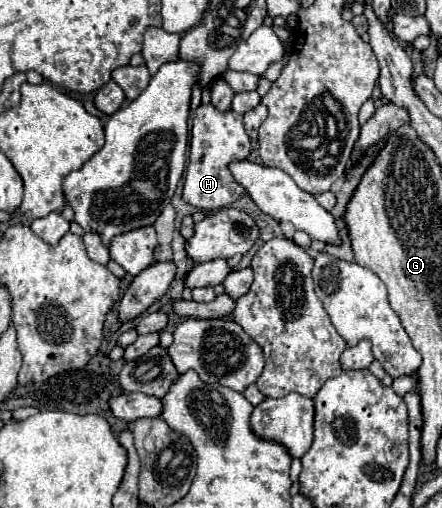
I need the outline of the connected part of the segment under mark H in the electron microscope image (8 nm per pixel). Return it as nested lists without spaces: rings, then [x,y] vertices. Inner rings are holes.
[[[201,104],[193,120],[193,136],[189,150],[189,166],[183,184],[183,200],[199,210],[217,210],[231,206],[245,190],[231,178],[227,162],[235,158],[247,158],[251,150],[251,140],[243,128],[243,116],[229,112],[219,112],[211,104]]]

